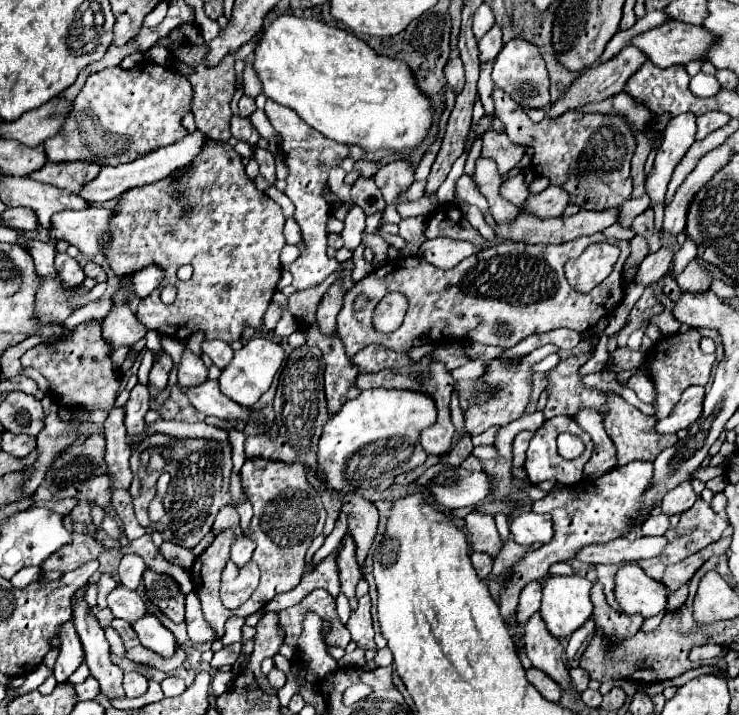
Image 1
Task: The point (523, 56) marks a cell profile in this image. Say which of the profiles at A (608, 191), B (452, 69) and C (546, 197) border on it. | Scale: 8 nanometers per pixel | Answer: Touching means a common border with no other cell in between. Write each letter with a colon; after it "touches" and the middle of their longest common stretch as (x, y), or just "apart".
A: touches (510, 97)
B: apart
C: apart

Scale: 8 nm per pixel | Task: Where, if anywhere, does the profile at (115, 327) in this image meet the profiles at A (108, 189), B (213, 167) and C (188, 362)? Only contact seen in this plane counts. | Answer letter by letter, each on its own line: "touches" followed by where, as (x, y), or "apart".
A: apart
B: touches (141, 322)
C: apart

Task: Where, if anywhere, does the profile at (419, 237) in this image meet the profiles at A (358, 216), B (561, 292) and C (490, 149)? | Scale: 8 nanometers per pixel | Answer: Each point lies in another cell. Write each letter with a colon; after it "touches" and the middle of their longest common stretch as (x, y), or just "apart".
A: apart
B: touches (407, 256)
C: apart

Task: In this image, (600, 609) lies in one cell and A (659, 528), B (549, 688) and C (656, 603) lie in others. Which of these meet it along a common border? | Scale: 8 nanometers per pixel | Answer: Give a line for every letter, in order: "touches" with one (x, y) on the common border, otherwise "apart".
A: apart
B: apart
C: touches (632, 613)

